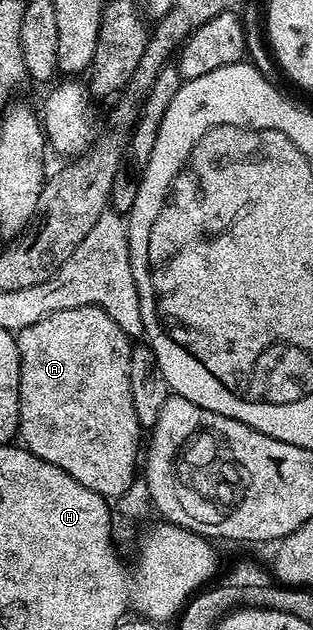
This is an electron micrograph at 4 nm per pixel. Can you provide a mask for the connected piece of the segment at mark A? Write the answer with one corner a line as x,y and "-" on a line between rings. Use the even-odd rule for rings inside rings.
84,306
83,308
67,308
63,312
51,312
51,316
43,316
35,324
27,328
16,331
17,347
19,348
19,424
17,432
20,441
26,450
29,450
39,460
47,464
55,464
55,468
63,468
67,476
74,478
83,488
91,488
91,492
101,495
106,500
116,500
121,495
129,491
129,486
135,480
133,469
138,469
139,454
137,458
137,449
143,446
143,427
137,413
135,404
131,400
131,380
129,379
129,354
131,349
131,339
129,335
123,333
119,324
107,312
103,312
98,306

